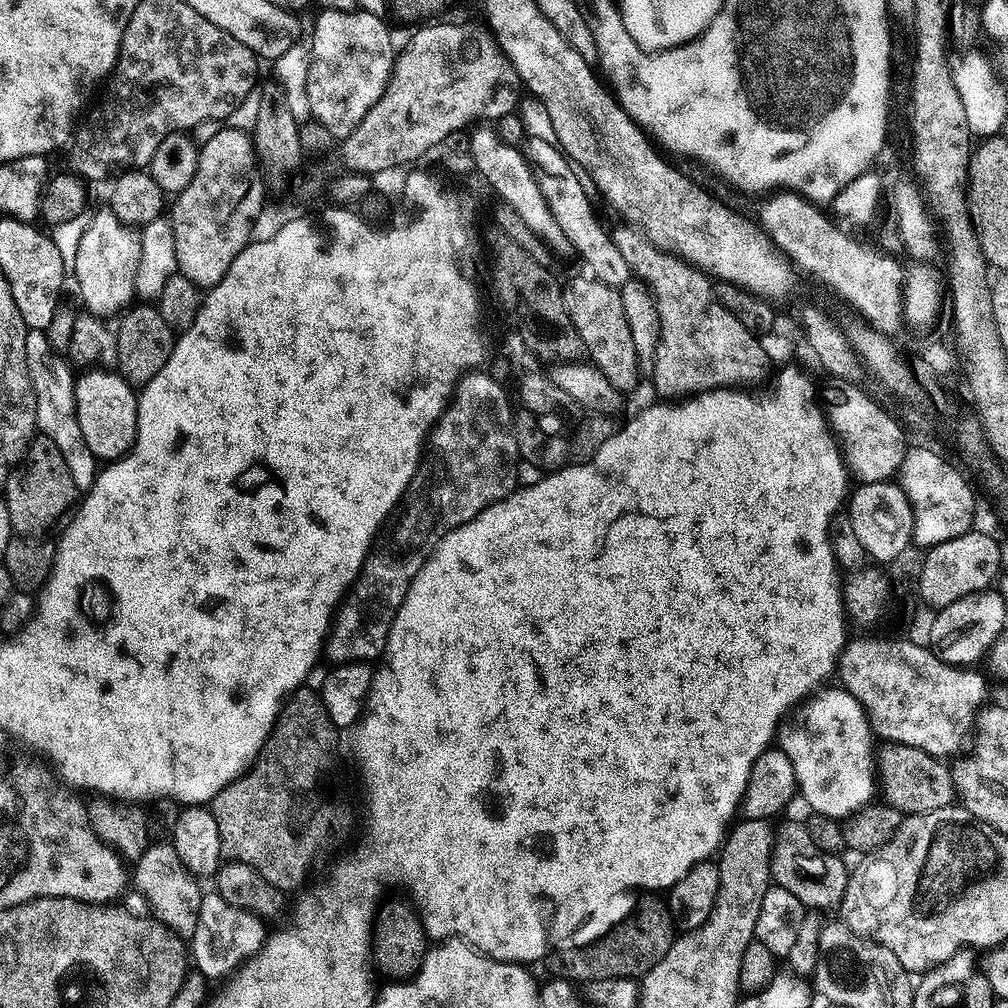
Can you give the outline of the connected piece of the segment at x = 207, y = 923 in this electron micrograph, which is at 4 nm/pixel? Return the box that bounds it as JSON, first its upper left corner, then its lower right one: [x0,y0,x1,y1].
[190,890,266,981]

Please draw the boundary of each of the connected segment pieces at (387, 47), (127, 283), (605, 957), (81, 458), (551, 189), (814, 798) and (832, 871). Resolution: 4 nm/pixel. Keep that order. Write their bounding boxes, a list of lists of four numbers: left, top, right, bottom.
[[306,8,397,138],[74,210,140,318],[556,894,678,982],[26,330,98,490],[522,135,633,290],[775,686,878,820],[772,820,850,910]]

